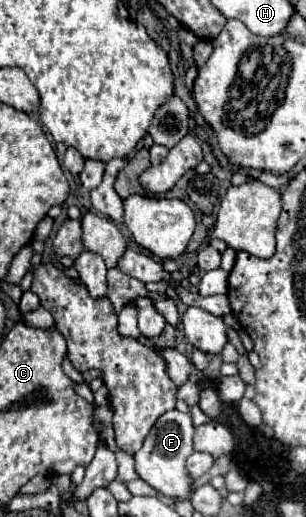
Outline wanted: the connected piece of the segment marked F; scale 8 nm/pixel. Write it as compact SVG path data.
M180 410L164 412L152 426L142 448L134 454L136 474L168 498L174 498L174 500L190 498L194 478L186 474L186 458L192 454L192 434L194 434L194 426L192 426L190 414L184 414Z

